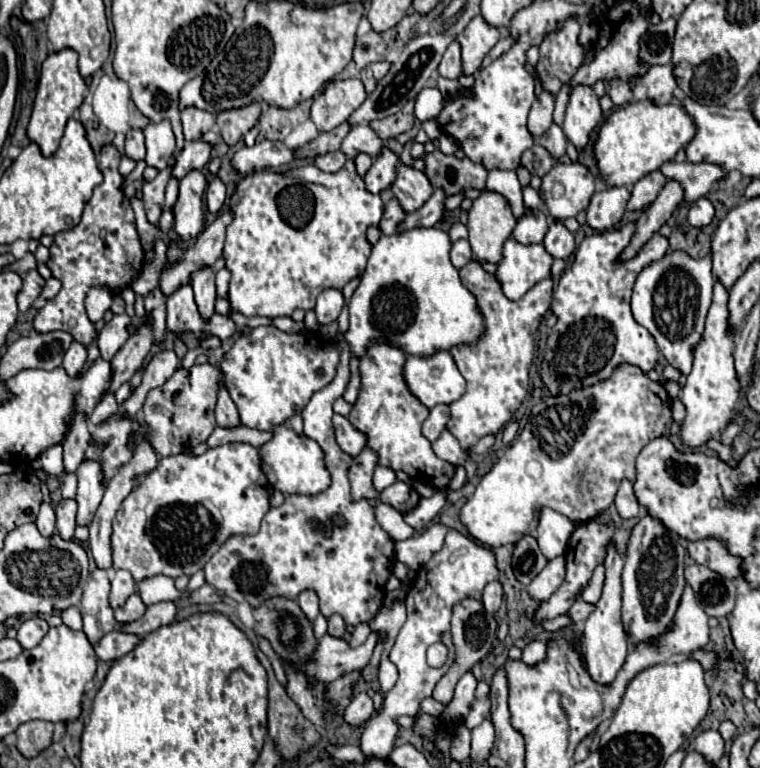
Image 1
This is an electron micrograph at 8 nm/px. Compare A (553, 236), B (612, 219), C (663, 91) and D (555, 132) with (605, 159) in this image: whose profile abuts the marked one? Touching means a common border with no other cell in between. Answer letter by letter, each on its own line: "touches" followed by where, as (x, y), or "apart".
A: apart
B: touches (616, 186)
C: touches (658, 104)
D: apart

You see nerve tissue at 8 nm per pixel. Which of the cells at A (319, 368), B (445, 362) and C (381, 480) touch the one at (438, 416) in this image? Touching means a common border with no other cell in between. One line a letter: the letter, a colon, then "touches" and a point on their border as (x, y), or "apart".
A: apart
B: touches (439, 404)
C: apart

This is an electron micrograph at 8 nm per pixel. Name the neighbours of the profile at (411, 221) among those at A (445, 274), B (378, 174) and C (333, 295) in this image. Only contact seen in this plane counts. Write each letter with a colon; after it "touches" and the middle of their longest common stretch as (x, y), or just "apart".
A: touches (414, 228)
B: apart
C: apart

